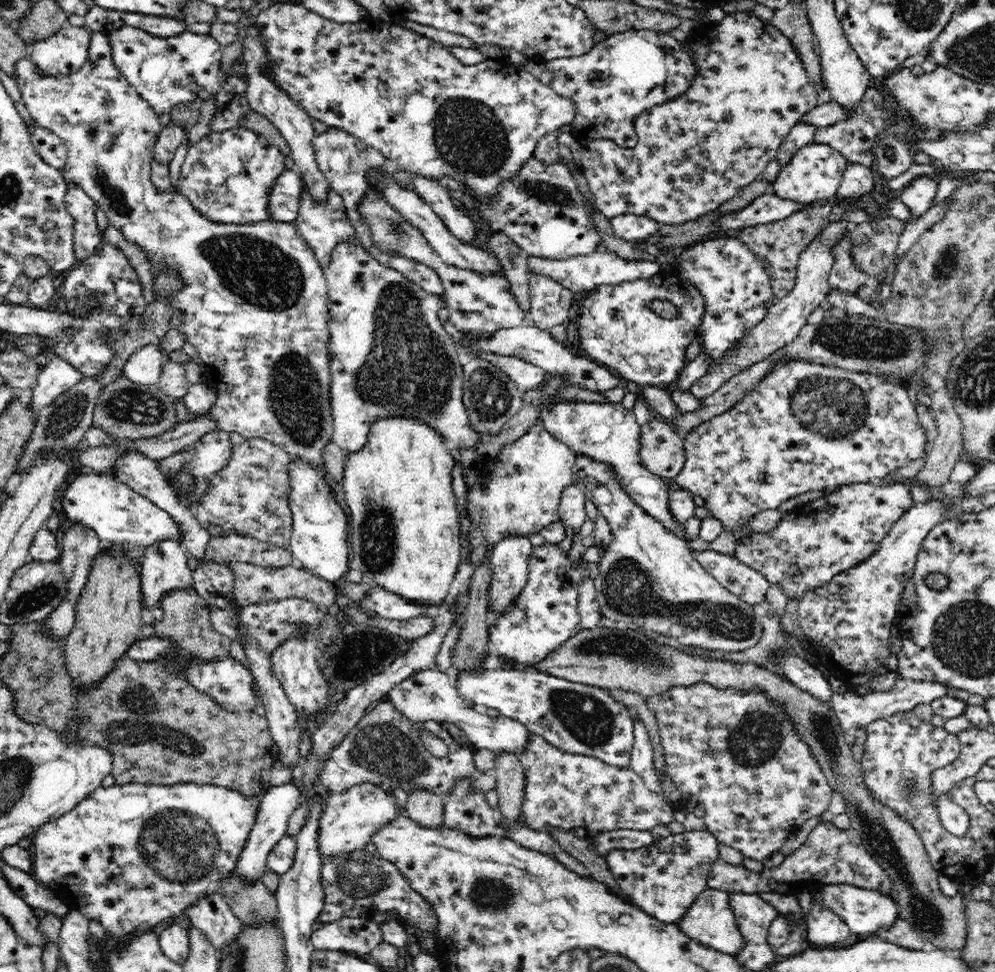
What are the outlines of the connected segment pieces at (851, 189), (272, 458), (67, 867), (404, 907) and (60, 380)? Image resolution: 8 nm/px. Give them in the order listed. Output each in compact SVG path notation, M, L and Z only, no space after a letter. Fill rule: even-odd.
M849 163L840 182L840 188L833 200L844 200L849 197L861 197L876 187L871 167L858 163Z
M244 439L242 444L233 446L232 460L228 466L222 471L215 472L215 475L209 478L211 486L207 488L207 494L199 500L198 506L193 509L193 516L212 537L222 537L227 534L244 535L288 548L293 524L289 504L290 466L293 460L288 453L269 440Z
M186 782L186 784L172 785L150 785L140 783L130 783L102 787L100 785L94 792L91 792L84 800L81 800L76 808L64 813L60 818L52 820L37 828L32 835L32 876L46 889L56 894L58 898L64 900L68 909L80 912L88 920L98 920L108 934L122 938L124 934L132 934L138 928L148 930L154 926L160 926L160 922L170 924L170 918L183 915L188 908L194 906L200 899L212 897L213 894L220 893L223 887L223 880L228 878L236 869L238 856L245 842L248 840L250 831L256 822L259 804L263 795L257 793L256 796L244 796L243 793L235 789L224 788L214 784L196 784Z
M364 849L346 856L345 859L337 856L336 860L326 860L323 862L321 876L326 902L317 919L323 924L344 917L368 919L381 912L395 911L407 923L415 924L418 932L435 933L438 928L432 907L409 886L397 866L392 862L379 860L377 855L369 854Z
M55 357L39 371L37 385L32 390L32 412L38 414L51 406L80 380L84 380L82 372L68 364L68 361Z

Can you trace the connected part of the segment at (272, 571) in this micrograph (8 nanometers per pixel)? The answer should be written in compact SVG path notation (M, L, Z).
M242 562L224 563L224 565L234 571L234 588L232 588L231 596L234 596L235 602L240 607L260 604L268 600L282 600L285 597L300 597L312 601L320 609L325 609L334 604L334 600L336 600L332 583L297 564L282 568L264 568Z

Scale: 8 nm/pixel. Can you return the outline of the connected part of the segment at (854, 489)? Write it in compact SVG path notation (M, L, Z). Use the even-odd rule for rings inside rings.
M906 480L884 485L878 481L869 481L842 485L830 494L783 513L782 521L770 533L750 532L749 536L738 539L734 556L744 565L764 575L770 584L779 584L788 600L800 600L808 591L824 586L840 572L858 566L877 551L890 528L915 504L909 482L910 480Z

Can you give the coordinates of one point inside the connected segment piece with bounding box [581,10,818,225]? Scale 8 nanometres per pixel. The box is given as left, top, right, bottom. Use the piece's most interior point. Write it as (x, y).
(695, 152)

